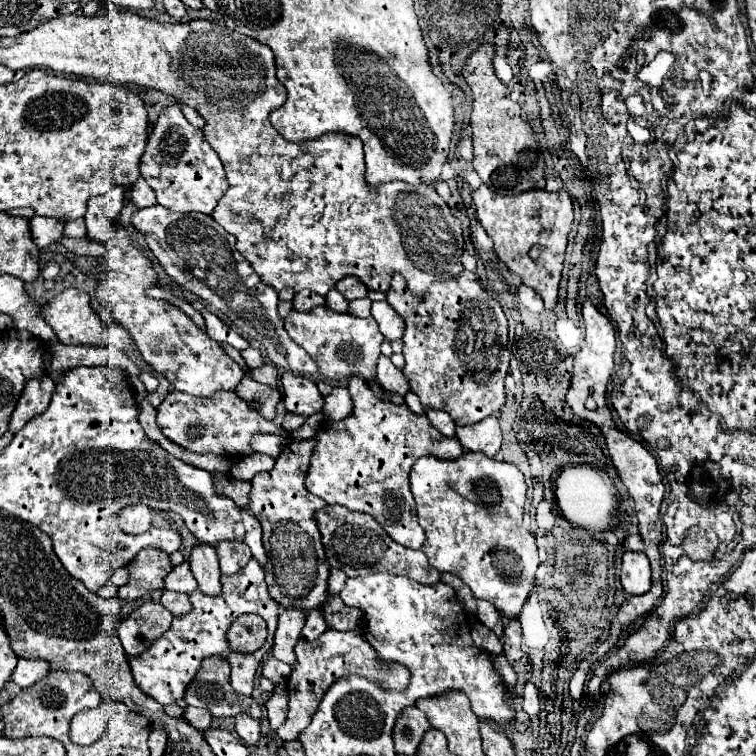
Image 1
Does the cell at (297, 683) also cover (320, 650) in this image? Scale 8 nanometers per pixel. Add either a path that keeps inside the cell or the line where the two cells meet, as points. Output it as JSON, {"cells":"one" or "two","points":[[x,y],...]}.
{"cells":"one","points":[[307,666]]}

